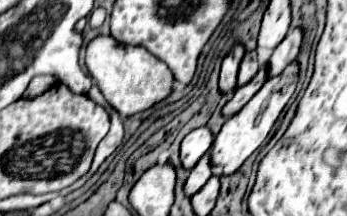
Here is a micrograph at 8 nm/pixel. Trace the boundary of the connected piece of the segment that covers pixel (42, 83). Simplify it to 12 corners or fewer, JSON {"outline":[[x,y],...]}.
{"outline":[[35,77],[23,97],[37,97],[49,85],[53,77]]}

